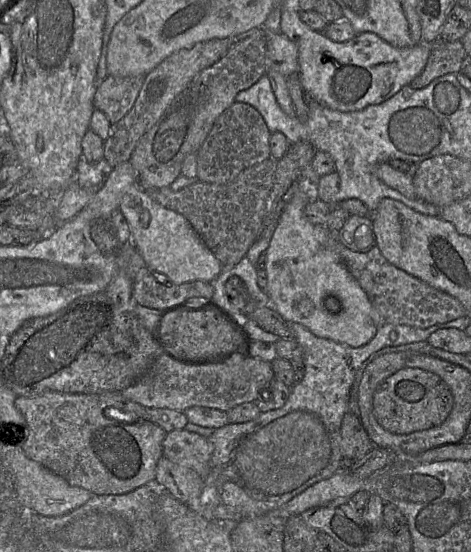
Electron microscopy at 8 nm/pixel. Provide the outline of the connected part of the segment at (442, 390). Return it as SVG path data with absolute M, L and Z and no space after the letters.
M402 368L385 379L373 396L378 423L394 434L410 434L441 425L454 405L449 386L436 374L418 368Z

